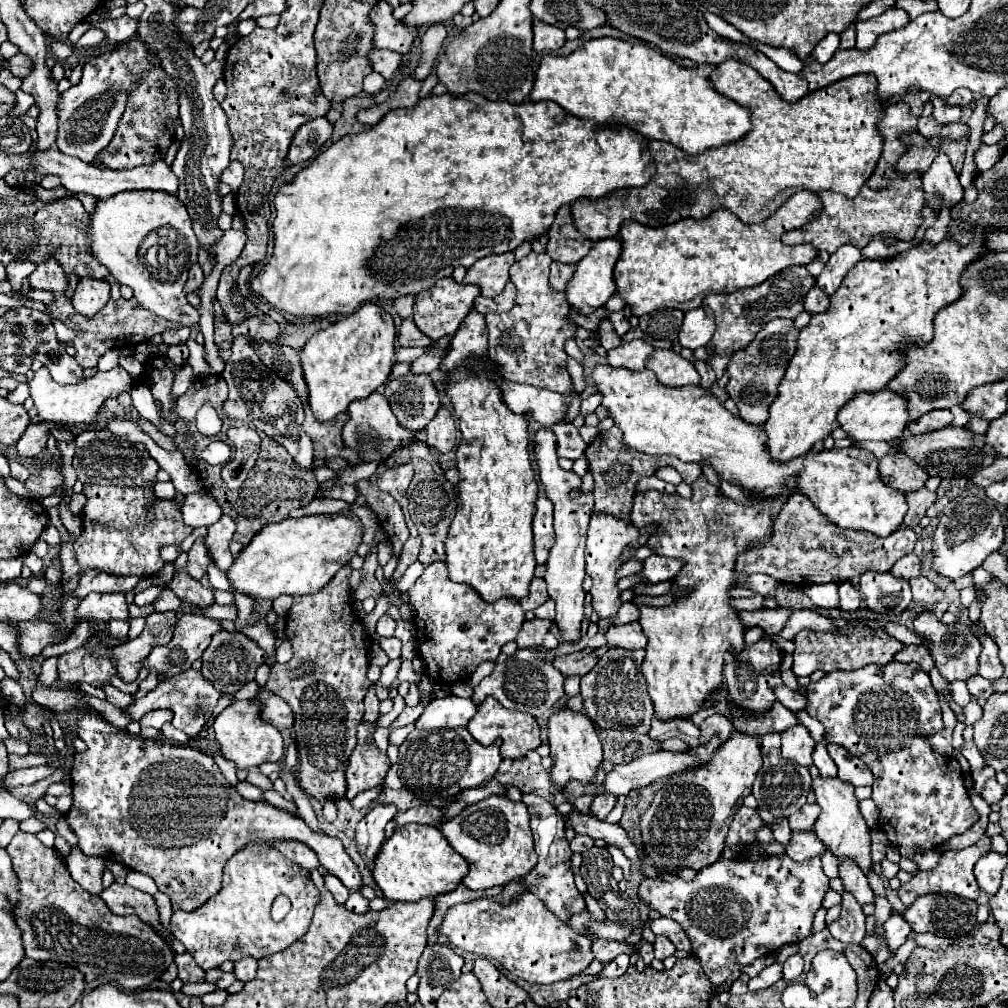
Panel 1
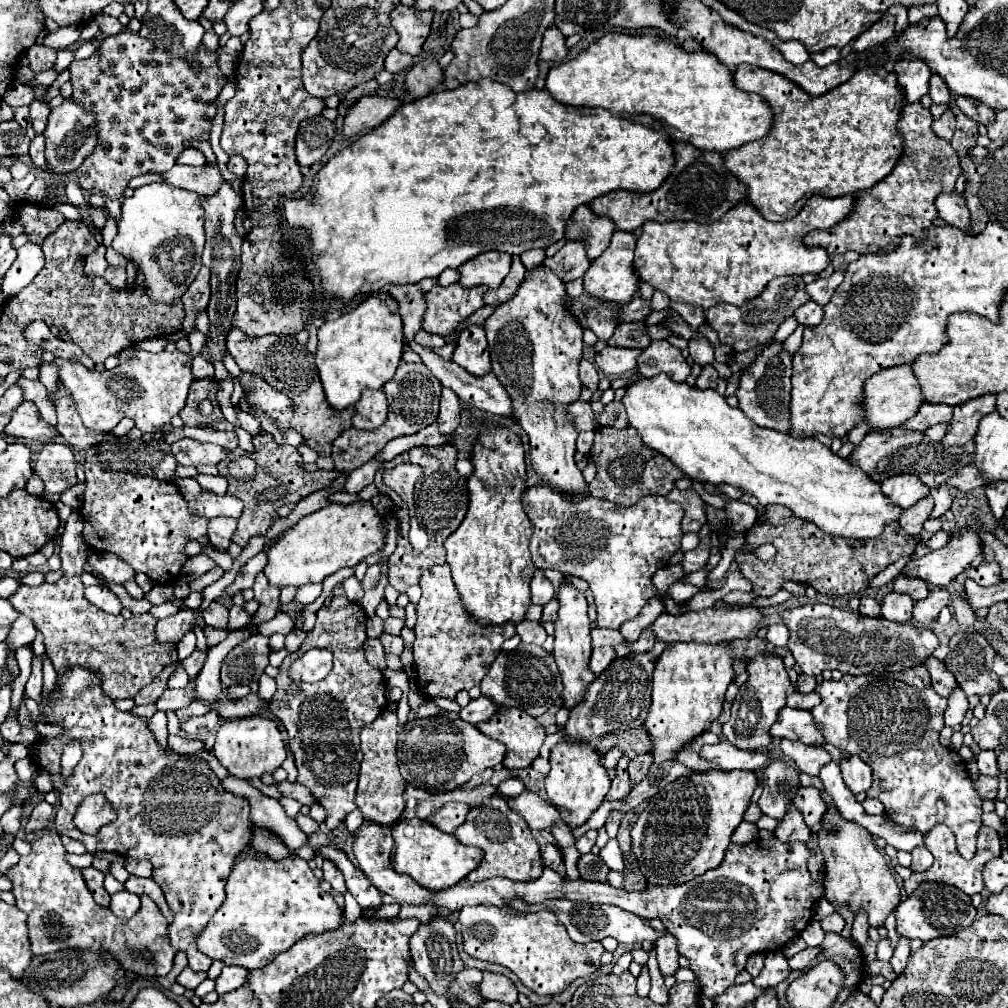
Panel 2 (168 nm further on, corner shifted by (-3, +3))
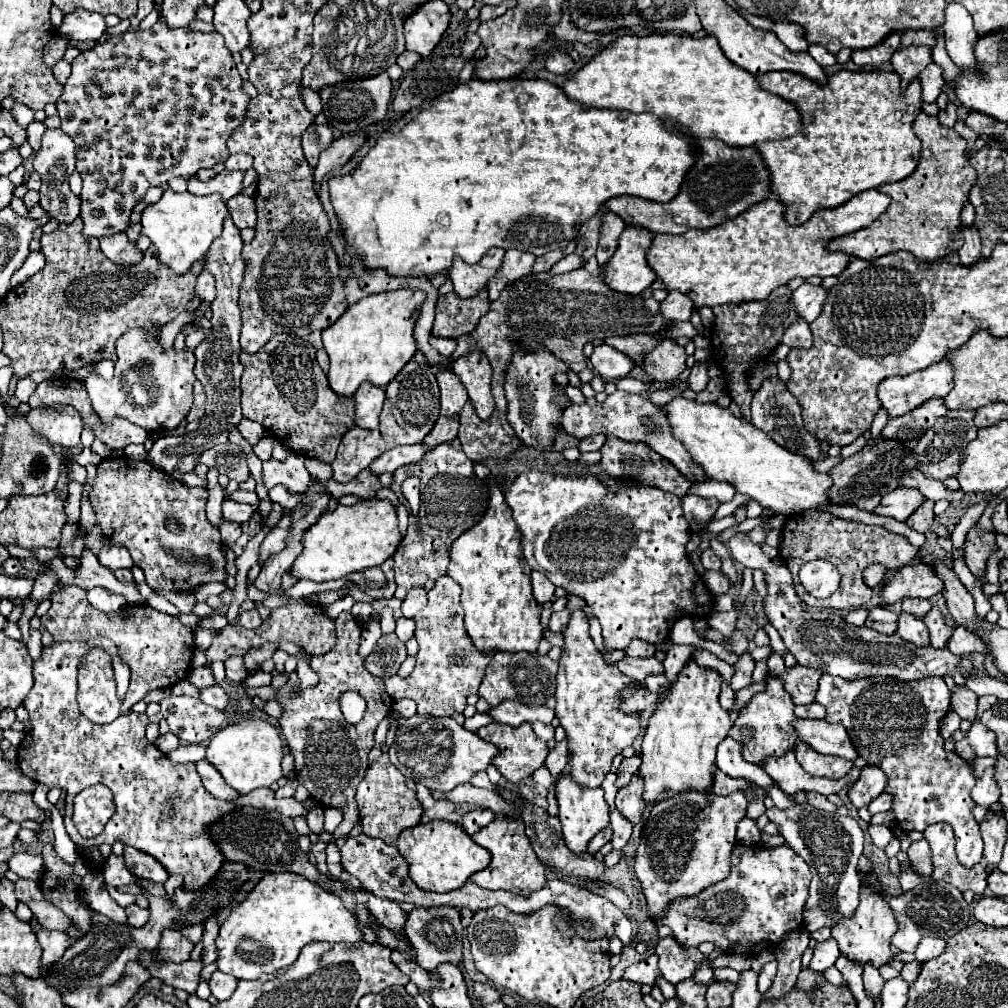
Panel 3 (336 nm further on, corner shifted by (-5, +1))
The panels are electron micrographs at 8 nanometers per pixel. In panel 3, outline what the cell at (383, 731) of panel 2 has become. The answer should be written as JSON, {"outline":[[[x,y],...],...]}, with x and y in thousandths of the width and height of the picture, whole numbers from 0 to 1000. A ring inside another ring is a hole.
{"outline":[[[379,748],[365,764],[361,774],[353,784],[353,796],[357,806],[357,817],[363,829],[377,831],[385,839],[391,839],[395,827],[403,821],[411,821],[417,817],[419,798],[413,792],[413,786],[403,780],[401,768],[387,756],[385,748]]]}

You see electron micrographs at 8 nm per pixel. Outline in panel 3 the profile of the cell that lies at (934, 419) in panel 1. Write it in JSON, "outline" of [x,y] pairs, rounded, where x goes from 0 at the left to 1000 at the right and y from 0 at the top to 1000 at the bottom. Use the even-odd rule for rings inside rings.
{"outline":[[[931,395],[925,399],[917,399],[913,405],[897,413],[883,415],[873,433],[887,435],[887,437],[911,437],[915,435],[915,431],[919,431],[919,427],[927,421],[927,417],[931,413],[937,413],[938,409],[940,405]]]}

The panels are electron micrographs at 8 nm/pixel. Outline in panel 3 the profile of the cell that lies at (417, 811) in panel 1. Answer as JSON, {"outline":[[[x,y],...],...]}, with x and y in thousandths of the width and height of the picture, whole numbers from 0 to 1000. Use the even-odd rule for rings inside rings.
{"outline":[[[470,804],[470,806],[464,806],[464,808],[458,812],[456,817],[458,817],[460,823],[468,829],[468,827],[472,827],[476,821],[484,819],[490,812],[492,812],[492,808],[490,808],[488,804]]]}

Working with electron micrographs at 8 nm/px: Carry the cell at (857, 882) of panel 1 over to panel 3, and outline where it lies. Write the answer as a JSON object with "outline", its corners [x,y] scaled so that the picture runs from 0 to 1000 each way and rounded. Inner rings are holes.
{"outline":[[[859,958],[857,960],[857,982],[859,982],[859,986],[869,994],[875,986],[875,980],[877,980],[877,972],[875,972],[873,964],[867,962],[867,958]]]}

